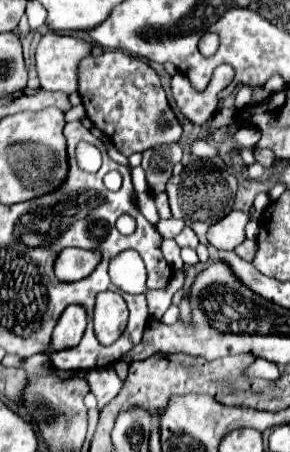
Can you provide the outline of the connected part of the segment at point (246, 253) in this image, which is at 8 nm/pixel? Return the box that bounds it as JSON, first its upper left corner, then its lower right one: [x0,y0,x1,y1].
[236,240,258,262]

